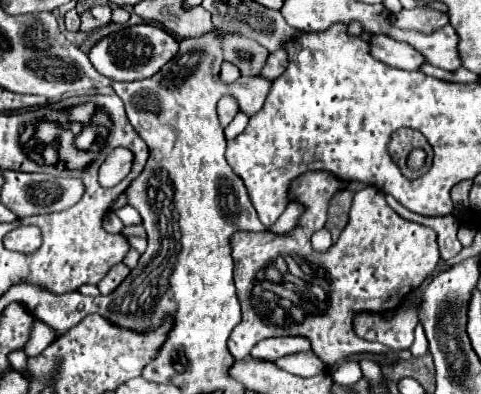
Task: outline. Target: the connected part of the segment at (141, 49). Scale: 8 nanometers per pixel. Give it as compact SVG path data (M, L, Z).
M136 24L122 28L96 42L88 52L88 58L92 66L106 78L112 78L116 82L132 82L154 76L176 54L176 50L178 50L176 38L170 36L164 28L158 28L154 24Z

